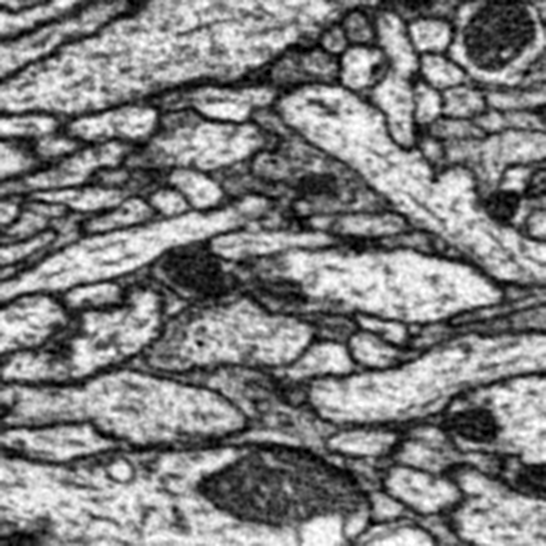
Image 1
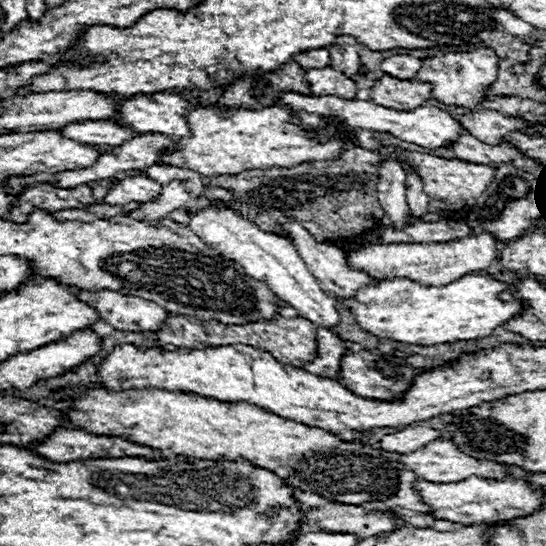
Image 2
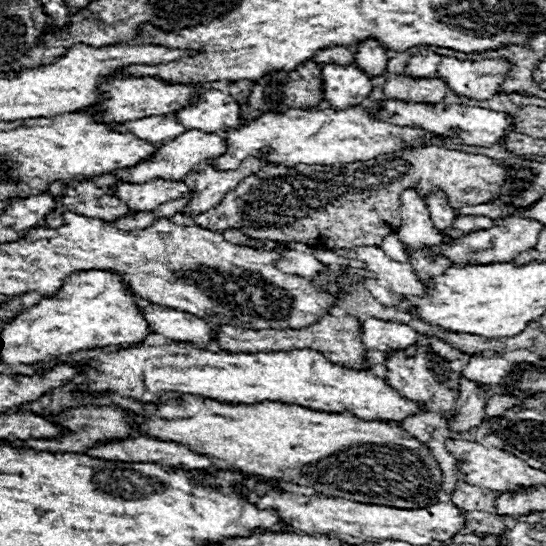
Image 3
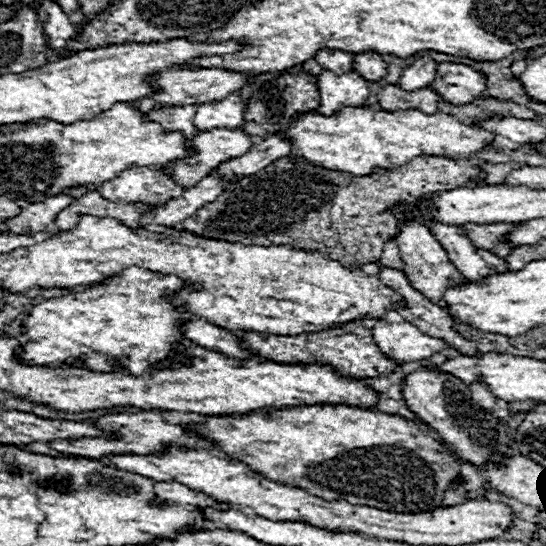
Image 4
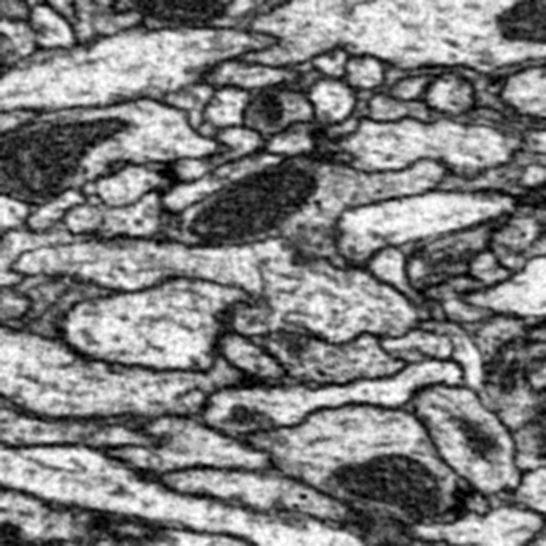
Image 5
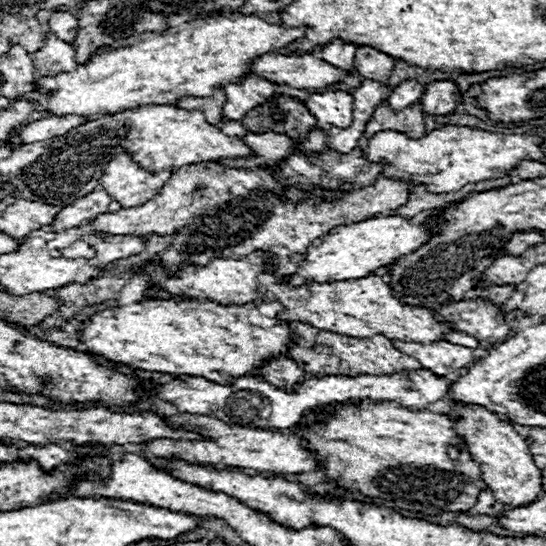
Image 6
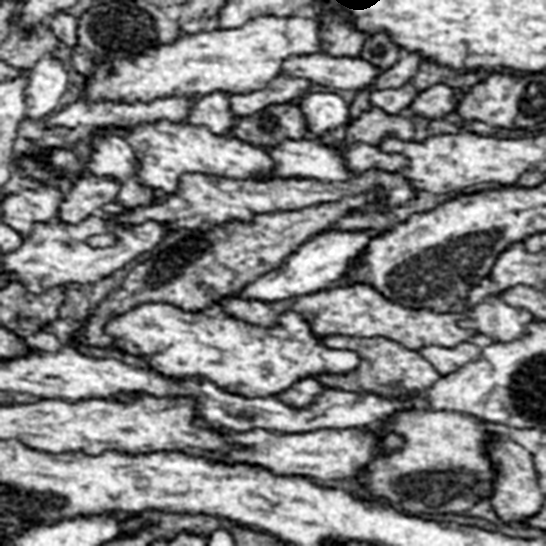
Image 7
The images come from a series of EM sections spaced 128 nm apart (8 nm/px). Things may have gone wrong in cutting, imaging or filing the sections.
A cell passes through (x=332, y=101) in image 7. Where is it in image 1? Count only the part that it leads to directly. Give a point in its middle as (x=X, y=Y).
(x=361, y=67)

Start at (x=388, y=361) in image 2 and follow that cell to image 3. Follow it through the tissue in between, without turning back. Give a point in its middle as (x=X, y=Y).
(x=426, y=378)

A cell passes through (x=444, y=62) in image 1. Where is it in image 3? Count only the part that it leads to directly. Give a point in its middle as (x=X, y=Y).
(x=400, y=88)

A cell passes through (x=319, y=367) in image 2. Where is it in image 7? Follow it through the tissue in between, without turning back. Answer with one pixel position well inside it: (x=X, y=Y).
(x=447, y=360)

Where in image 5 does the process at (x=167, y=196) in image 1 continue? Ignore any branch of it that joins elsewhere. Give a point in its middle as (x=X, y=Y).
(x=127, y=187)

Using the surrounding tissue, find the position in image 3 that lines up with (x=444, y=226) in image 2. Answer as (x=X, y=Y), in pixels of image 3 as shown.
(x=467, y=215)

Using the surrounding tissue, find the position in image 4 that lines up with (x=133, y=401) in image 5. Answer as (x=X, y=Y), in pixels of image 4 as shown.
(x=129, y=398)

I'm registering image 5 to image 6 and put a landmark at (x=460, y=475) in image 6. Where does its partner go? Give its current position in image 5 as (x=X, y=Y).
(x=451, y=481)

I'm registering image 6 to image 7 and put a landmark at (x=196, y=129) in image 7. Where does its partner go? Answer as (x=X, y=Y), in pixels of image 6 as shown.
(x=199, y=122)

